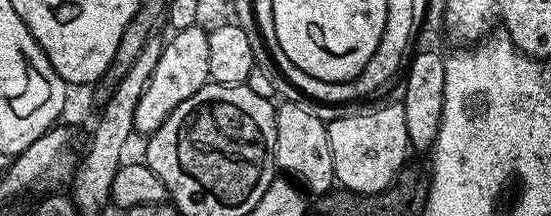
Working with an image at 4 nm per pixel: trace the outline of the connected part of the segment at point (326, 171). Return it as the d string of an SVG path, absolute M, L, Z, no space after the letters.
M281 102L276 107L276 136L274 137L274 157L277 168L287 173L301 188L320 195L334 187L336 174L334 161L330 157L328 123L319 120L311 109L303 107L303 102Z

